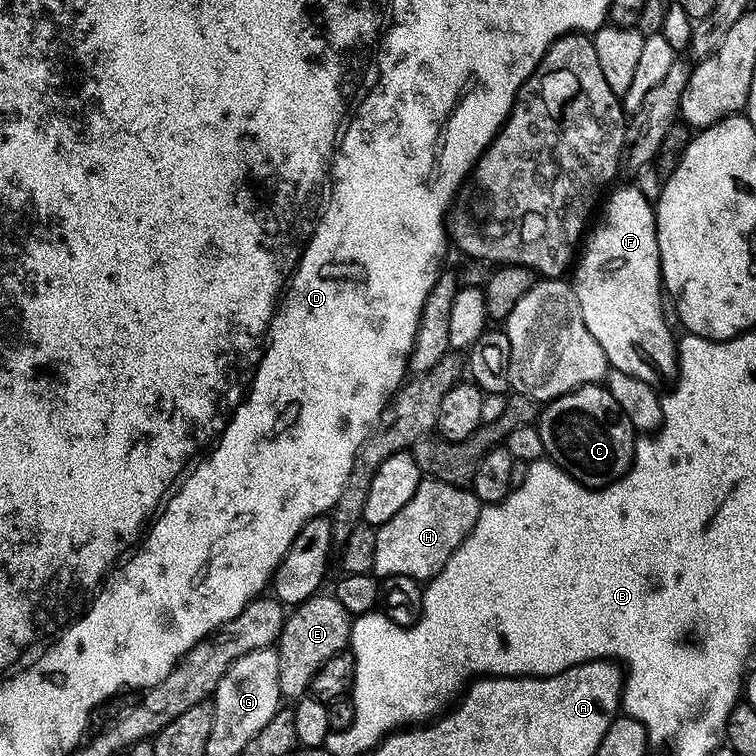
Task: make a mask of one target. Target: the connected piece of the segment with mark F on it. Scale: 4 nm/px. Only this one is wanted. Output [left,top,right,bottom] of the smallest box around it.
[575,186,678,386]

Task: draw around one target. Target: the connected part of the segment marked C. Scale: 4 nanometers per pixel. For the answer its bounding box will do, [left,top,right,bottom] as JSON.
[539,383,638,488]

